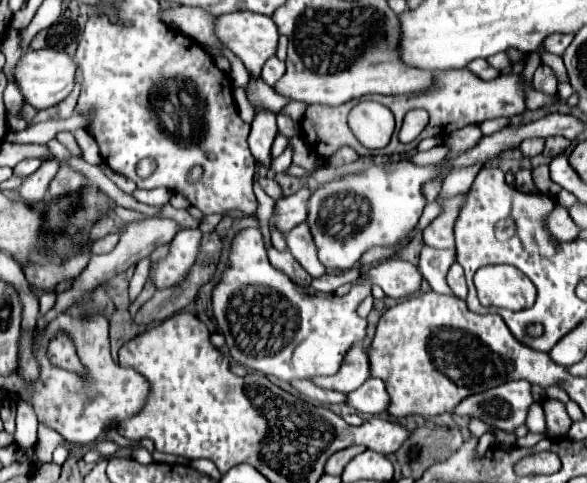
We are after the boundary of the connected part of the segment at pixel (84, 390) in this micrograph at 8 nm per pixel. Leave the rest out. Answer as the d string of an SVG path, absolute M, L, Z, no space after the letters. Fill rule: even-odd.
M68 313L52 319L44 333L38 327L32 331L32 355L40 365L40 377L34 383L34 389L28 397L28 403L34 407L38 423L58 431L68 443L90 443L104 433L106 423L120 423L122 419L140 411L146 403L150 391L148 381L132 369L124 369L110 357L108 341L108 321L102 315L92 317L72 317ZM54 331L66 331L78 349L78 357L86 369L86 375L78 375L60 367L54 367L47 357L47 346Z

